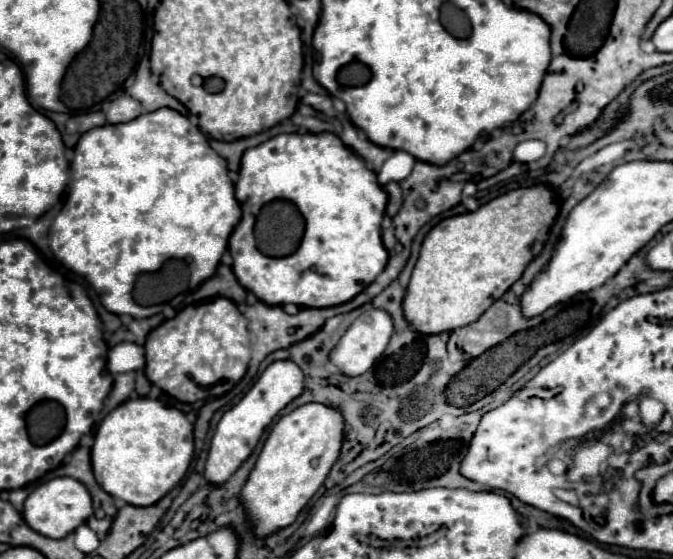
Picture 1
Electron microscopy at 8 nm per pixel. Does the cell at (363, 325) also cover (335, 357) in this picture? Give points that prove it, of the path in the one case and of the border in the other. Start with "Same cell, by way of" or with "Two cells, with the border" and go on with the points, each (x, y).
Same cell, by way of (347, 342)

